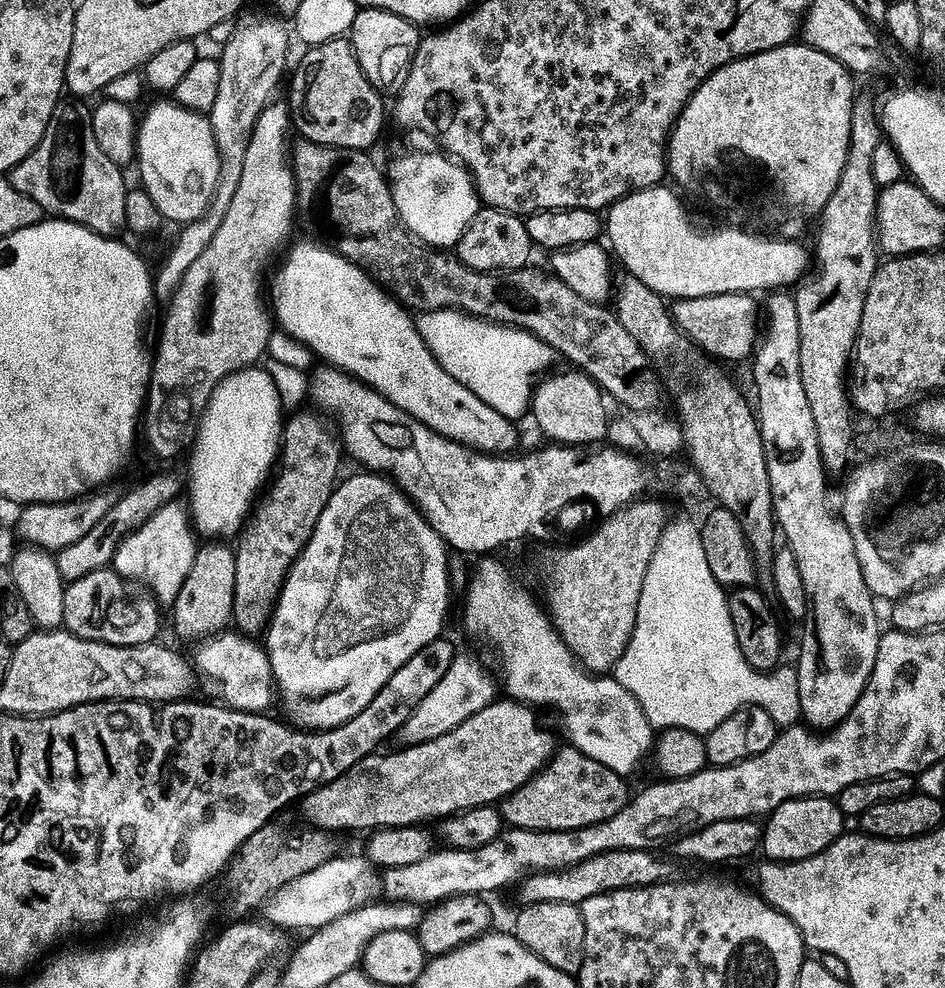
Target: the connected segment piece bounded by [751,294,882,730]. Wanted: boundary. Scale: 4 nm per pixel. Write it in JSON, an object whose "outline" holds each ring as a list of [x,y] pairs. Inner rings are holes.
{"outline":[[[772,294],[767,300],[768,325],[763,325],[751,361],[752,376],[756,379],[754,411],[773,488],[776,523],[802,570],[808,599],[800,657],[794,661],[802,720],[809,729],[831,730],[850,718],[874,674],[882,635],[880,616],[876,613],[878,600],[870,586],[866,586],[850,530],[828,505],[830,476],[824,467],[818,429],[802,384],[798,310],[788,294]]]}

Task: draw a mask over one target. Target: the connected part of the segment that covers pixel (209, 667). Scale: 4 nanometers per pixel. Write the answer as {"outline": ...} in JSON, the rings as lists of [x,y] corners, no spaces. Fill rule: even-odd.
{"outline":[[[223,632],[203,641],[197,648],[197,671],[218,682],[223,703],[233,711],[259,715],[269,711],[276,688],[272,679],[272,664],[267,651],[253,639],[238,632]],[[232,633],[232,634],[230,634]]]}

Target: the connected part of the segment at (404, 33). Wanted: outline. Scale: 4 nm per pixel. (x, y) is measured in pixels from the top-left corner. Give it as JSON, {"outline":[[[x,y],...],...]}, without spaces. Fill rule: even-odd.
{"outline":[[[366,8],[357,11],[350,39],[352,49],[356,51],[356,57],[362,66],[362,74],[366,74],[373,89],[385,90],[384,88],[390,87],[396,79],[397,83],[405,69],[411,65],[420,45],[422,32],[417,25],[398,14],[390,14],[377,8]]]}

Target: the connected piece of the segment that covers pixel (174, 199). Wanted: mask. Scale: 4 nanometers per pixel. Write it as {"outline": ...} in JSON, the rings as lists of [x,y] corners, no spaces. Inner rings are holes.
{"outline":[[[177,102],[156,104],[138,124],[138,165],[142,191],[154,198],[165,221],[185,226],[202,218],[219,182],[220,151],[212,121]]]}

